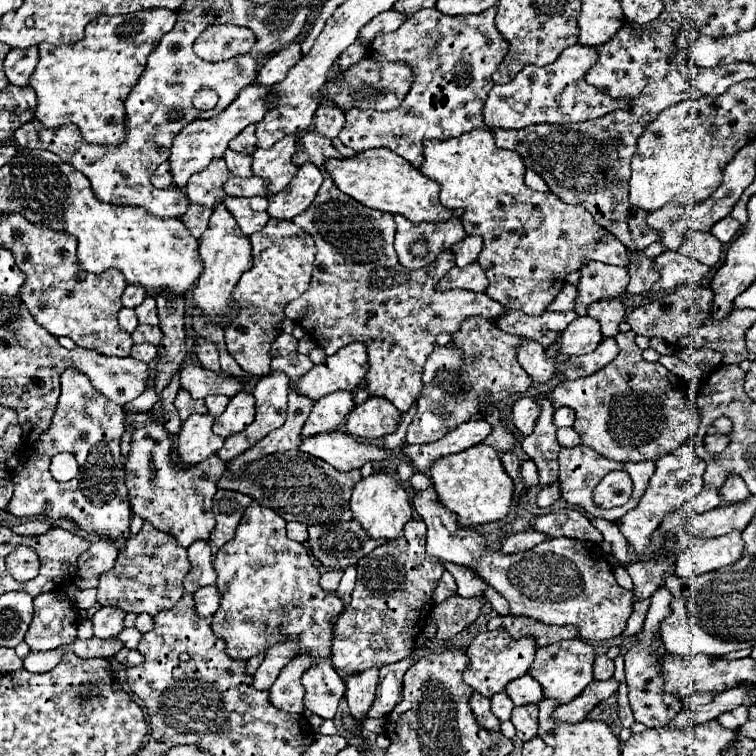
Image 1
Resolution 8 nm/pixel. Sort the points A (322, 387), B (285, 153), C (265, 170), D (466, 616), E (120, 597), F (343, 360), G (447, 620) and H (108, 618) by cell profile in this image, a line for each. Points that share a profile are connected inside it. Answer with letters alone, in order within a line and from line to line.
A F
B C
D G
E
H

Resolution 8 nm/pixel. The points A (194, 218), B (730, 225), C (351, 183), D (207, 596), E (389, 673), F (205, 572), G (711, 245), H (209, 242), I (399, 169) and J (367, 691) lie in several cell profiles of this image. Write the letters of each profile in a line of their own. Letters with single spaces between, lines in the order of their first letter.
A
B
C I
D
E
F
G
H
J

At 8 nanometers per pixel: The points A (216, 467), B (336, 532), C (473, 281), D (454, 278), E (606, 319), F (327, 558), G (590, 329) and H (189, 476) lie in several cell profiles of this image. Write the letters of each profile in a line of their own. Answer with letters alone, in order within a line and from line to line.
A H
B F
C D
E
G

